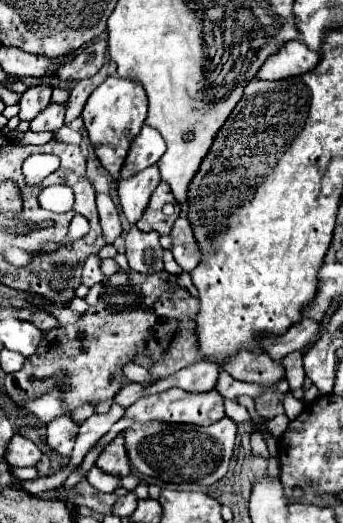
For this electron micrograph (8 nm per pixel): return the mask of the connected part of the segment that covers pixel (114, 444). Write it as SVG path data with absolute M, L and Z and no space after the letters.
M117 435L99 455L95 467L99 467L103 473L115 475L115 477L125 477L131 473L131 463L123 445L123 437Z

